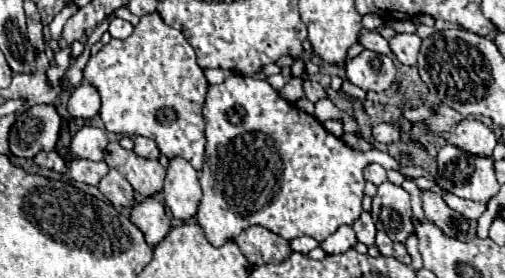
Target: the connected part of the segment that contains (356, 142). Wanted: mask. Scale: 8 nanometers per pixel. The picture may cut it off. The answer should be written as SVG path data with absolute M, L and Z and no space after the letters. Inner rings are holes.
M344 134L342 140L344 140L350 148L354 148L354 150L370 150L370 148L372 148L370 142L366 142L366 140L362 140L360 136L354 136L354 134Z

